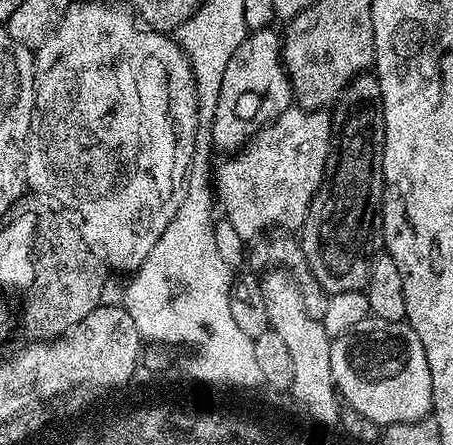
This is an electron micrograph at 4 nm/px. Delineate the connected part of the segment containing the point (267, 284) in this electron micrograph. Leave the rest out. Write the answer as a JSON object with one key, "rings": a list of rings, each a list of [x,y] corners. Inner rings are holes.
{"rings":[[[269,268],[266,271],[261,278],[261,291],[267,304],[270,327],[279,332],[279,340],[287,344],[287,352],[291,356],[291,391],[296,397],[302,398],[302,402],[318,418],[325,419],[326,423],[333,421],[334,414],[343,410],[343,406],[331,376],[331,339],[327,336],[321,319],[313,318],[307,308],[303,308],[303,296],[299,296],[299,288],[292,274],[280,268]]]}

